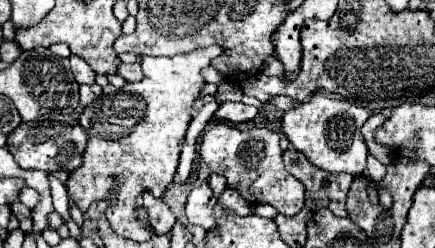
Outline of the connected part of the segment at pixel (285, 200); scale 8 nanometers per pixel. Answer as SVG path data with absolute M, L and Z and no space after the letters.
M225 123L211 125L201 143L201 159L209 165L213 173L225 175L227 187L237 189L249 203L273 205L281 215L293 217L305 205L305 185L295 179L283 165L283 151L279 147L279 133L265 127L241 131Z

